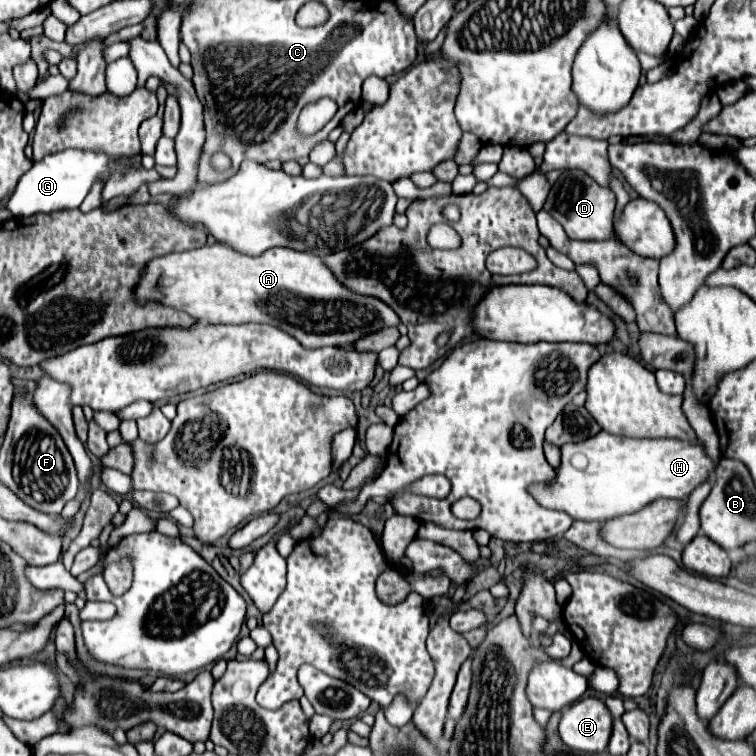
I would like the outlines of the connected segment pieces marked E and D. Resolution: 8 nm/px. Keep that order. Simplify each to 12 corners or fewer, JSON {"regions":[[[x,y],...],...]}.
{"regions":[[[599,698],[561,714],[571,748],[607,750],[613,718]],[[581,170],[549,190],[549,212],[573,240],[613,236],[615,194]]]}

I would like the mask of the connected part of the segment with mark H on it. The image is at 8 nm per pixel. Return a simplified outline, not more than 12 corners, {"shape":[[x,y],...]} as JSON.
{"shape":[[605,430],[563,444],[529,494],[605,522],[685,500],[717,464],[699,440]]}

